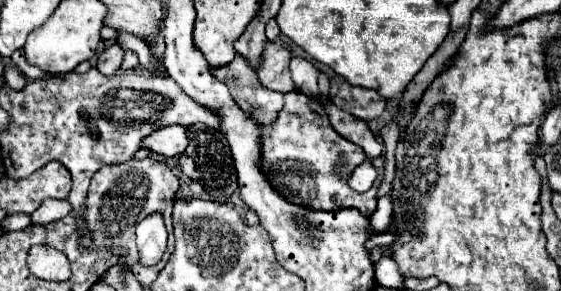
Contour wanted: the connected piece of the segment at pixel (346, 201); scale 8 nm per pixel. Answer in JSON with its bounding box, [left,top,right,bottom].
[262,91,384,217]

